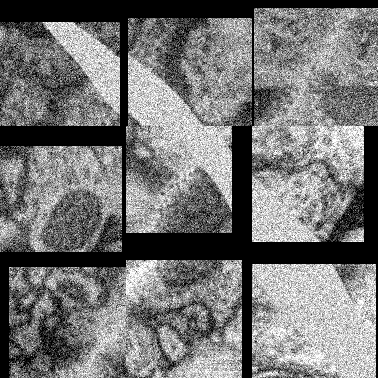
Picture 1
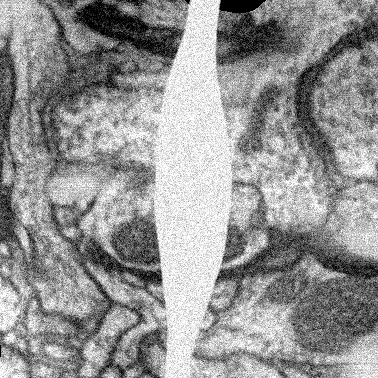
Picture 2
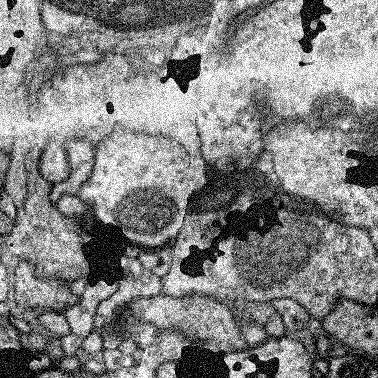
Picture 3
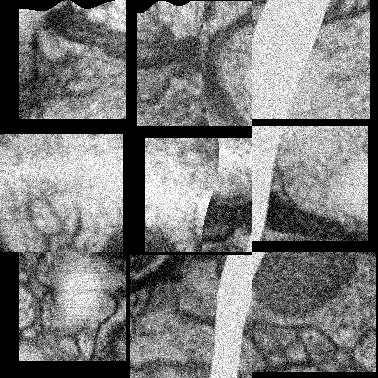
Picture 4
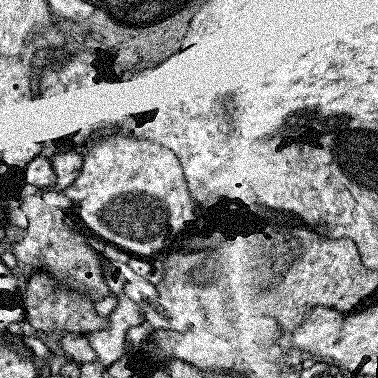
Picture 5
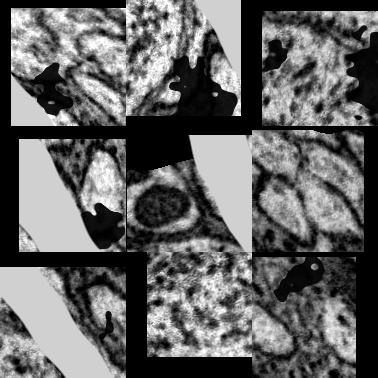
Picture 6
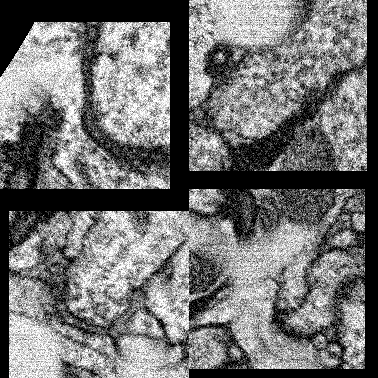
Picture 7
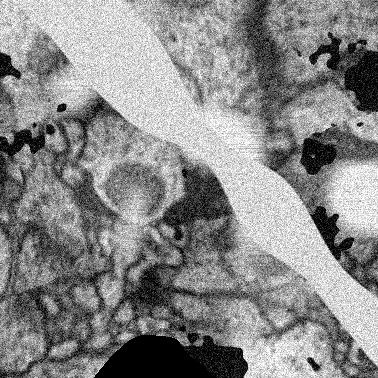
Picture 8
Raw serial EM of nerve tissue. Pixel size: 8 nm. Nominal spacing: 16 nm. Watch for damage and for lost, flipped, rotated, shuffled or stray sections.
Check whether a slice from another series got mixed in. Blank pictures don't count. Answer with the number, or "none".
6

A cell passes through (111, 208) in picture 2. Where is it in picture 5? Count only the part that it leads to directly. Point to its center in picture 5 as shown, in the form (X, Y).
(132, 192)

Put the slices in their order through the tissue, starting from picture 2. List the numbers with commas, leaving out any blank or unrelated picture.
2, 7, 4, 3, 8, 5, 1

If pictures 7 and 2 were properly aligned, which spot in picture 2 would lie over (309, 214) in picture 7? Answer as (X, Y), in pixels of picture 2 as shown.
(309, 333)

